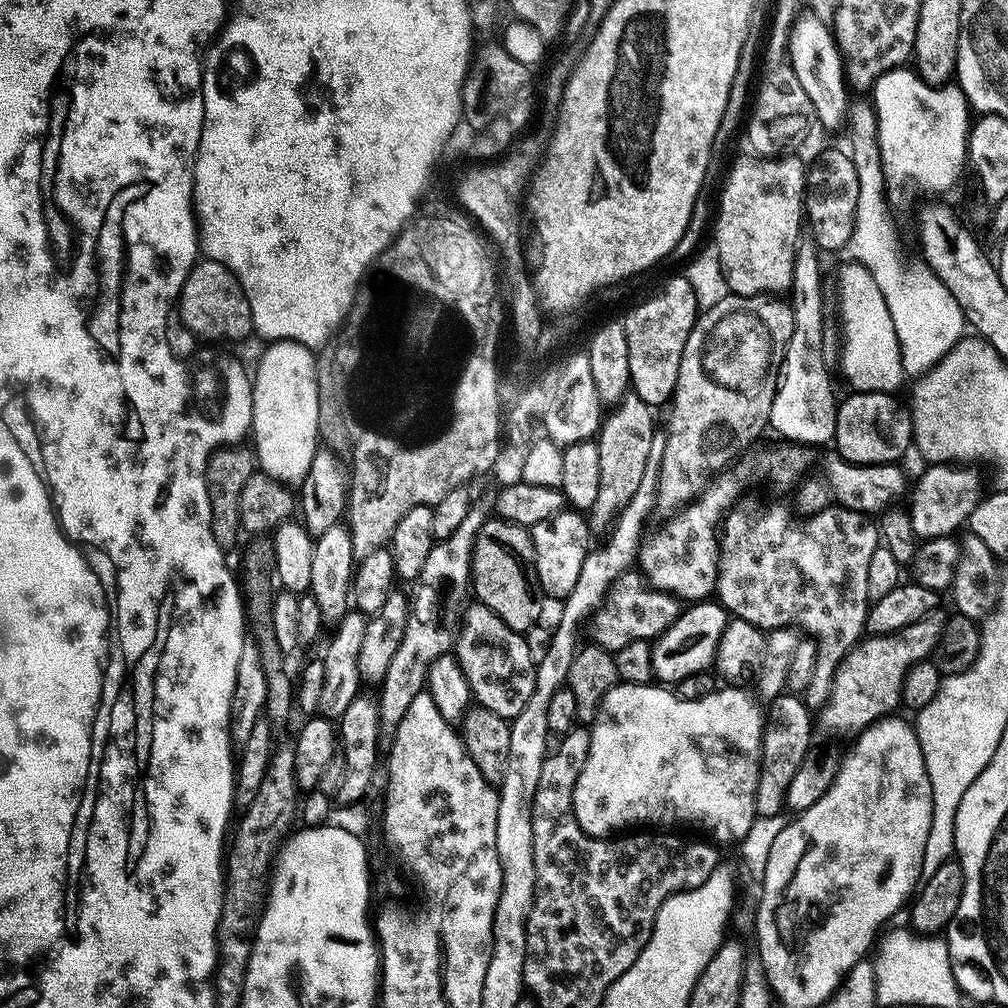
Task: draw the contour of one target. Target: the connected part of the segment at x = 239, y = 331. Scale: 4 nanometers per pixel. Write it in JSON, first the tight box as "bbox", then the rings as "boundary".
{"bbox":[182,258,253,342],"boundary":[[[207,258],[197,259],[196,265],[192,267],[182,286],[182,291],[184,291],[184,320],[188,320],[186,327],[196,328],[200,336],[221,336],[225,342],[232,342],[232,340],[244,340],[248,335],[250,337],[253,335],[250,306],[246,302],[244,292],[240,289],[240,283],[236,281],[229,268],[222,266],[222,262],[214,262]]]}

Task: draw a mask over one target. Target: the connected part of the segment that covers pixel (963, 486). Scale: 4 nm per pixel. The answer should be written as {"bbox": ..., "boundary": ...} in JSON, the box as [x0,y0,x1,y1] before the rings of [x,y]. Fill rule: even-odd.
{"bbox":[907,464,982,540],"boundary":[[[933,464],[925,467],[916,489],[912,492],[912,504],[907,505],[914,534],[921,540],[933,540],[939,536],[953,535],[955,528],[964,528],[971,518],[971,512],[982,499],[980,480],[972,472],[963,472],[963,467]]]}

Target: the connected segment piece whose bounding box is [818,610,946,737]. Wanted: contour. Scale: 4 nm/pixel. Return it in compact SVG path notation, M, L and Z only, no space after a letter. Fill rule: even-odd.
M937 610L926 614L926 618L918 618L918 622L910 622L910 626L899 628L897 632L869 635L850 649L834 674L828 703L819 709L819 727L821 724L828 732L851 737L877 720L891 717L895 713L892 711L901 707L902 682L909 666L931 657L944 629L946 616L942 613Z

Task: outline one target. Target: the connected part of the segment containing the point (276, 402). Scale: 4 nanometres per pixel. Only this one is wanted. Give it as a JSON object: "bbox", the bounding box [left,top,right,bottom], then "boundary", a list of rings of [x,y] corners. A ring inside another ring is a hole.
{"bbox":[250,340,319,482],"boundary":[[[278,340],[267,345],[268,349],[260,356],[260,361],[256,364],[256,376],[251,377],[252,381],[252,426],[250,429],[250,440],[254,445],[254,455],[258,461],[259,471],[264,472],[268,476],[279,482],[299,482],[304,479],[304,475],[310,470],[312,459],[316,457],[318,451],[318,437],[319,424],[318,424],[318,382],[316,381],[316,357],[313,349],[302,346],[293,340]]]}

